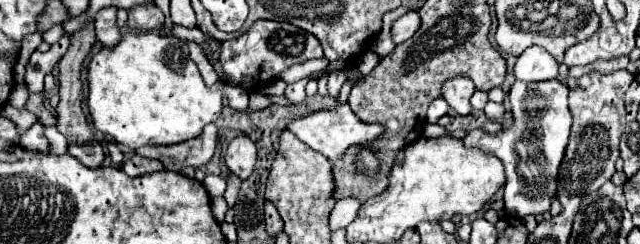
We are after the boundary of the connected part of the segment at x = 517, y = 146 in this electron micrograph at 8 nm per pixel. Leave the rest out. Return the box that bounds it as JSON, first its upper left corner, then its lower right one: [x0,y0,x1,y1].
[464,80,572,218]

